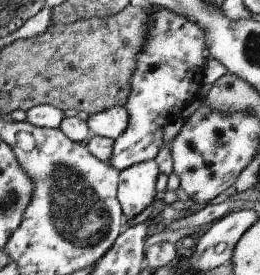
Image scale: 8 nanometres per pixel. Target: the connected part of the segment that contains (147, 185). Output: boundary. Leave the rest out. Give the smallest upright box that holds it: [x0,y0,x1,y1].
[116,160,158,221]

